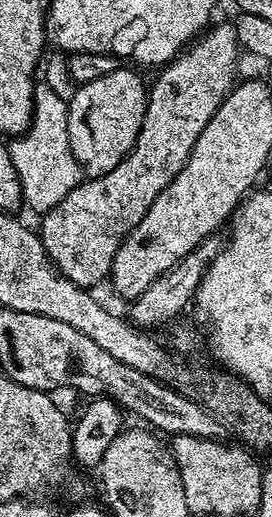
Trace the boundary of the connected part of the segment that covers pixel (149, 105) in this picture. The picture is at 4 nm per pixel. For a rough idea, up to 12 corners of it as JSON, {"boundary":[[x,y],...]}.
{"boundary":[[233,22],[149,84],[136,145],[41,216],[77,287],[120,245],[184,169],[234,90]]}

